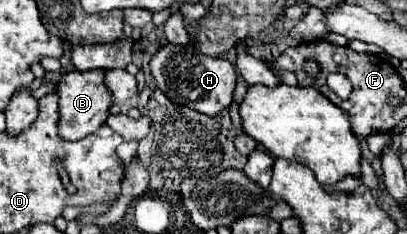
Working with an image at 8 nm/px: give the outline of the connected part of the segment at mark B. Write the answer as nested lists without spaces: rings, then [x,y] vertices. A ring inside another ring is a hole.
[[[67,72],[57,84],[59,96],[59,136],[63,140],[81,140],[105,124],[109,116],[111,92],[103,84],[105,72]]]

